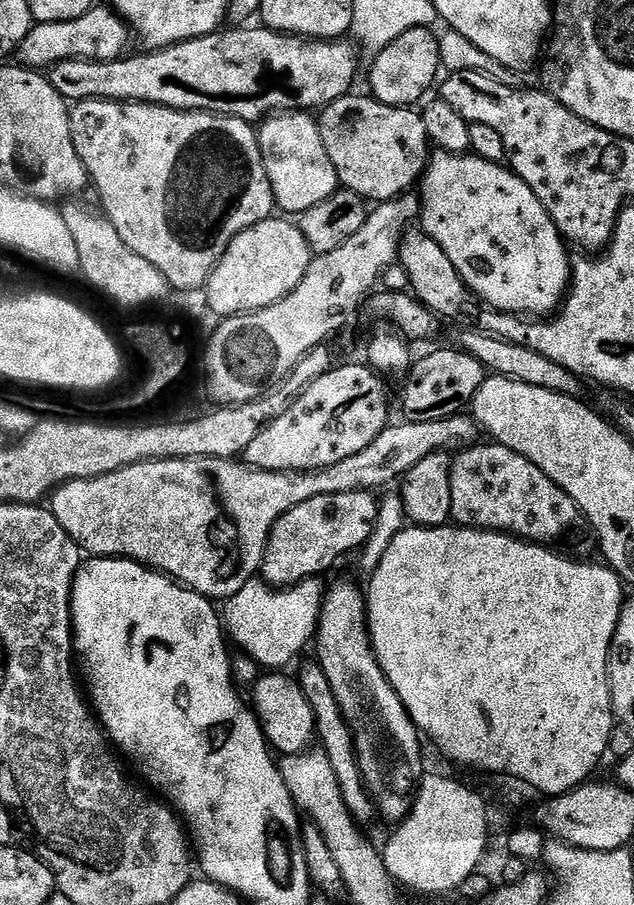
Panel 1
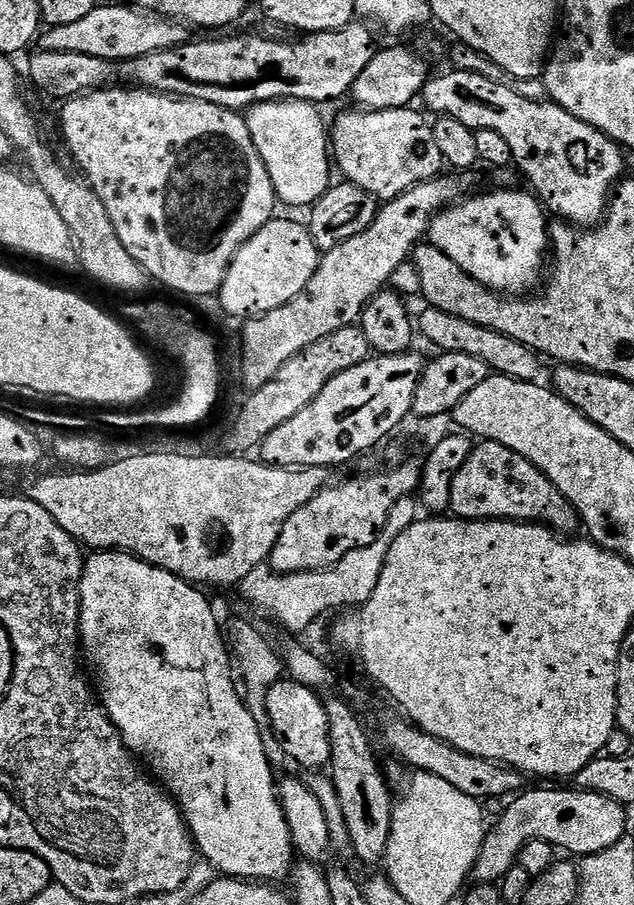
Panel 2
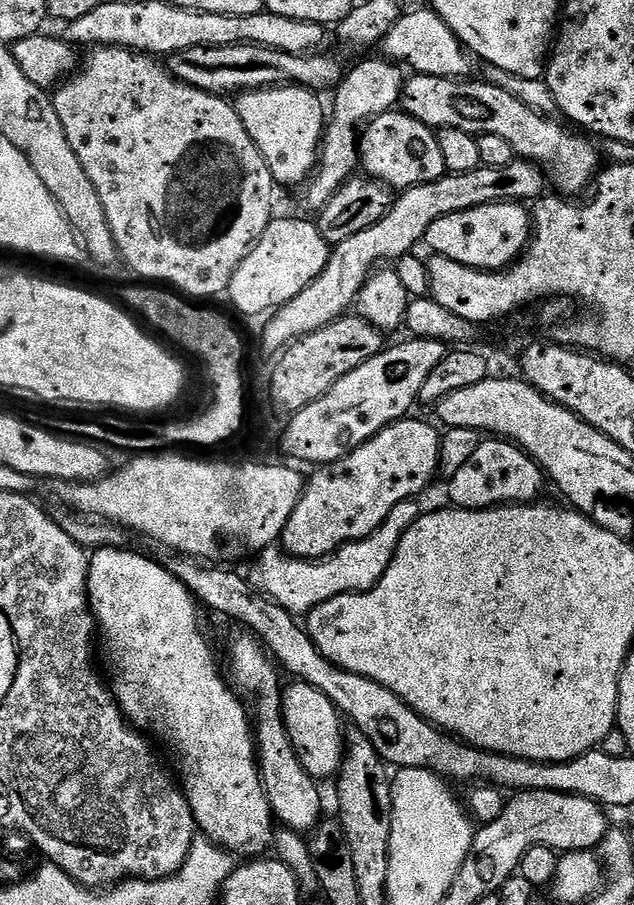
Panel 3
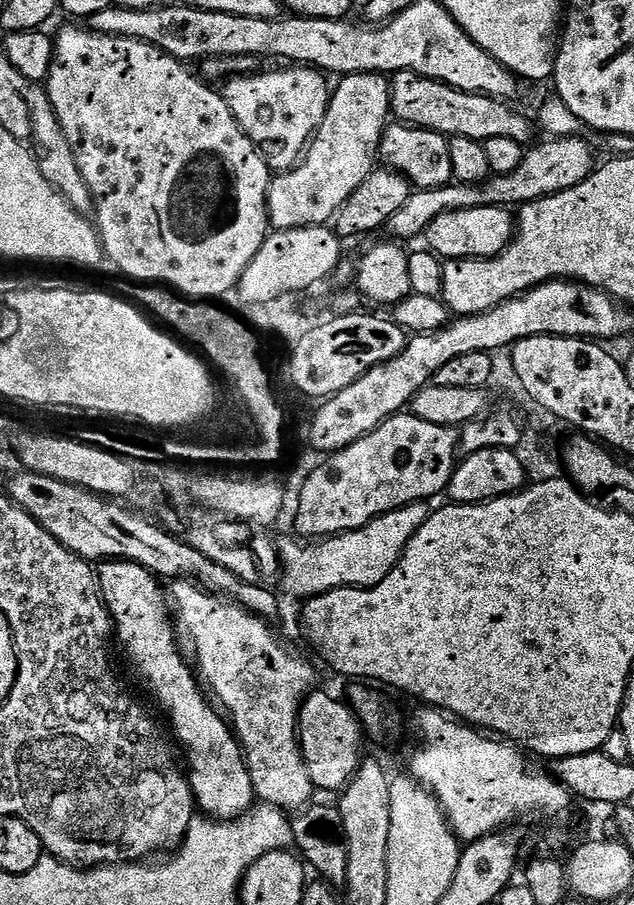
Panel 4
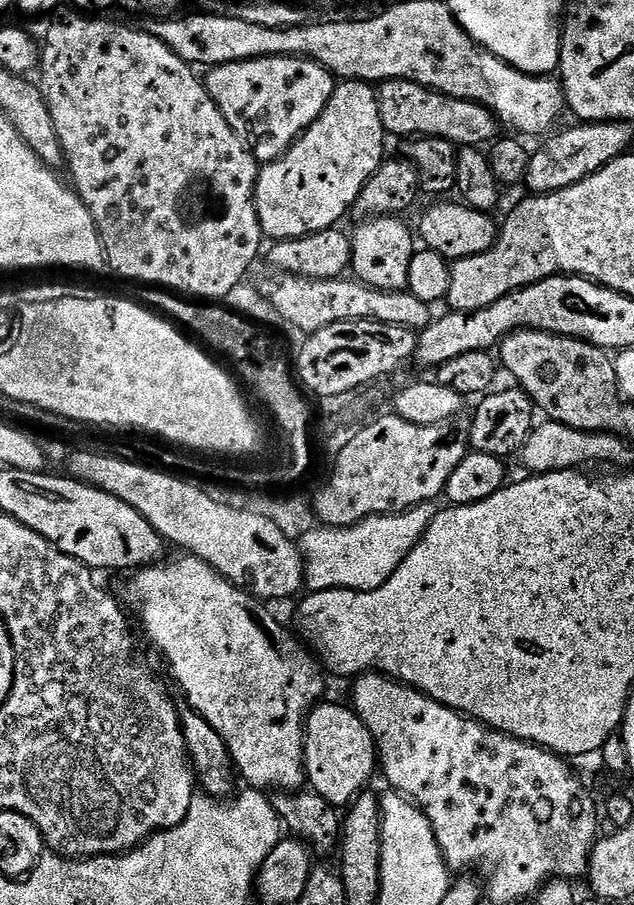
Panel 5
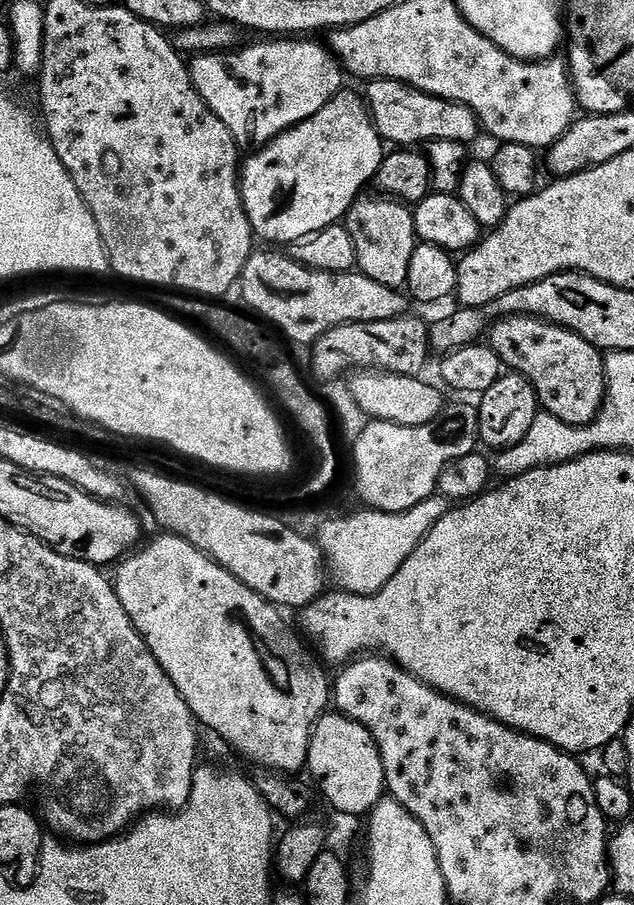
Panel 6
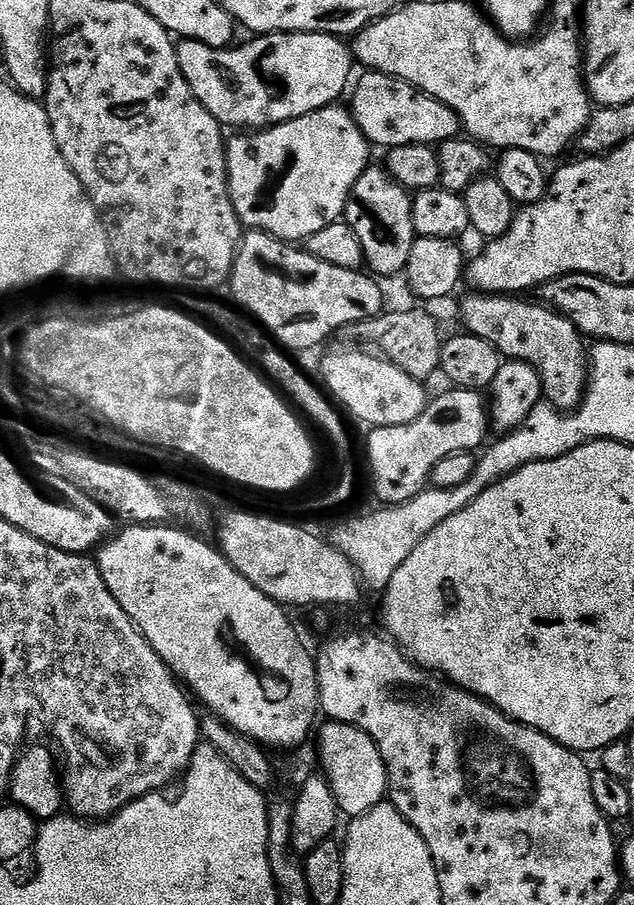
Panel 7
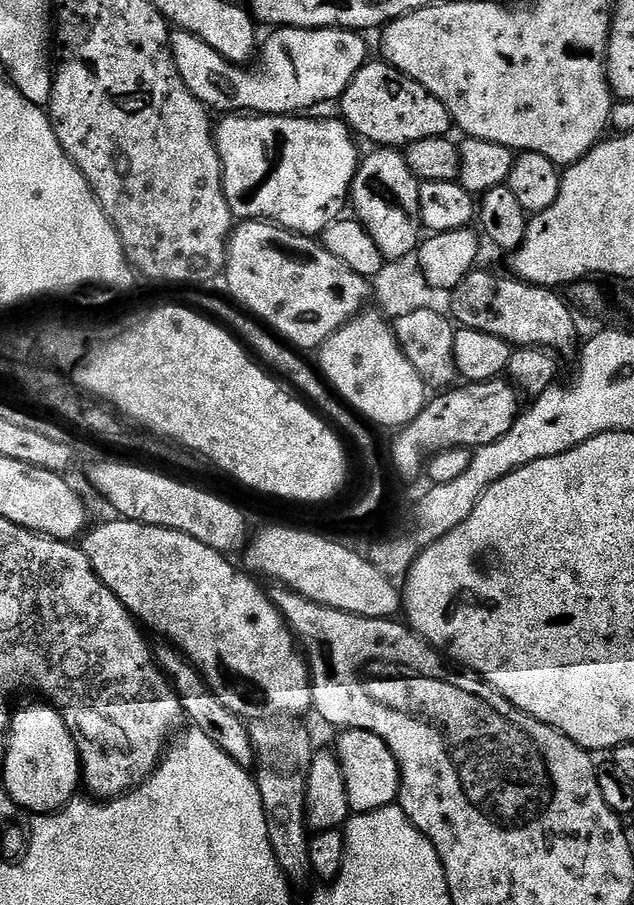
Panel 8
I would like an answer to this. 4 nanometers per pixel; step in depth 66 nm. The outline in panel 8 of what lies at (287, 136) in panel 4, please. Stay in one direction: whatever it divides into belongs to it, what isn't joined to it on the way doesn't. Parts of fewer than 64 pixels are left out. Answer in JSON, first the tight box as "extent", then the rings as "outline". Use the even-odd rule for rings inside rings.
{"extent":[170,28,369,116],"outline":[[[278,28],[271,33],[268,41],[259,45],[251,66],[231,64],[218,50],[210,50],[202,38],[189,32],[173,31],[170,36],[172,60],[176,63],[186,90],[194,94],[196,100],[203,102],[205,108],[219,114],[255,114],[257,116],[290,116],[304,114],[307,108],[316,108],[319,104],[339,101],[350,86],[354,74],[362,65],[369,63],[368,44],[358,32],[347,32],[337,28],[322,30],[302,30],[301,28]]]}

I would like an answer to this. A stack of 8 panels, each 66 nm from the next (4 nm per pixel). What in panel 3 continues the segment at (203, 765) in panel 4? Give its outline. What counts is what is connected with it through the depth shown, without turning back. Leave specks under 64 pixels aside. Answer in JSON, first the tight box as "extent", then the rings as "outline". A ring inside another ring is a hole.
{"extent":[88,546,274,857],"outline":[[[120,546],[98,548],[88,562],[88,604],[96,617],[99,643],[104,643],[112,696],[133,728],[144,734],[153,732],[172,751],[180,771],[178,784],[188,799],[197,829],[225,852],[259,857],[273,843],[274,817],[260,781],[249,713],[244,713],[241,697],[230,687],[225,673],[220,673],[216,652],[200,625],[201,609],[190,589],[165,565],[155,564],[140,552],[124,550]]]}

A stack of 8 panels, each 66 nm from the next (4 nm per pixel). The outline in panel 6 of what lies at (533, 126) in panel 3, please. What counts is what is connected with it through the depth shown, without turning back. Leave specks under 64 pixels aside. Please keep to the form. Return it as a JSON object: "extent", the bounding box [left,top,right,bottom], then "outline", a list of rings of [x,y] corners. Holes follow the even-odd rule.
{"extent":[367,80,481,146],"outline":[[[374,80],[367,88],[368,111],[372,114],[372,121],[381,140],[389,145],[420,146],[430,140],[445,140],[468,146],[476,135],[481,135],[480,119],[474,110],[452,100],[431,96],[397,80]]]}

